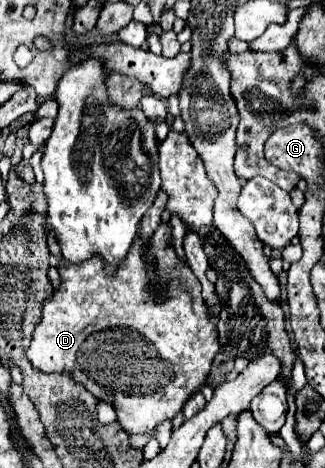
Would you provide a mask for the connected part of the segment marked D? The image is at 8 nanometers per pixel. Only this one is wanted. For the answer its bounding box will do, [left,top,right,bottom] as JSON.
[24,231,220,435]

